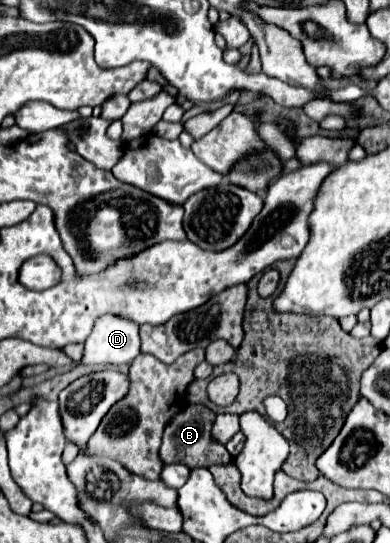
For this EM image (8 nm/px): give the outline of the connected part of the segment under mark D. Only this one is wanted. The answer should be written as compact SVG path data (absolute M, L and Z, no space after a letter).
M104 314L94 322L92 334L86 340L82 364L126 364L126 362L132 362L138 354L140 354L138 324L124 316Z

